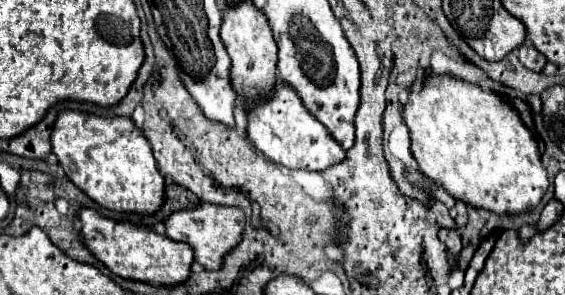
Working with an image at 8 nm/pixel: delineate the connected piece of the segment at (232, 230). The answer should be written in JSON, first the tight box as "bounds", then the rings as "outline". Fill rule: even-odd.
{"bounds":[165,202,245,270],"outline":[[[199,202],[197,208],[187,208],[187,210],[179,210],[173,212],[167,220],[165,220],[165,234],[171,240],[177,242],[187,242],[193,252],[195,252],[195,262],[199,262],[201,266],[205,266],[207,270],[217,270],[221,266],[223,256],[239,244],[241,240],[241,232],[245,226],[245,214],[241,208],[233,208],[233,206],[217,206],[217,204],[209,204],[209,202]]]}

